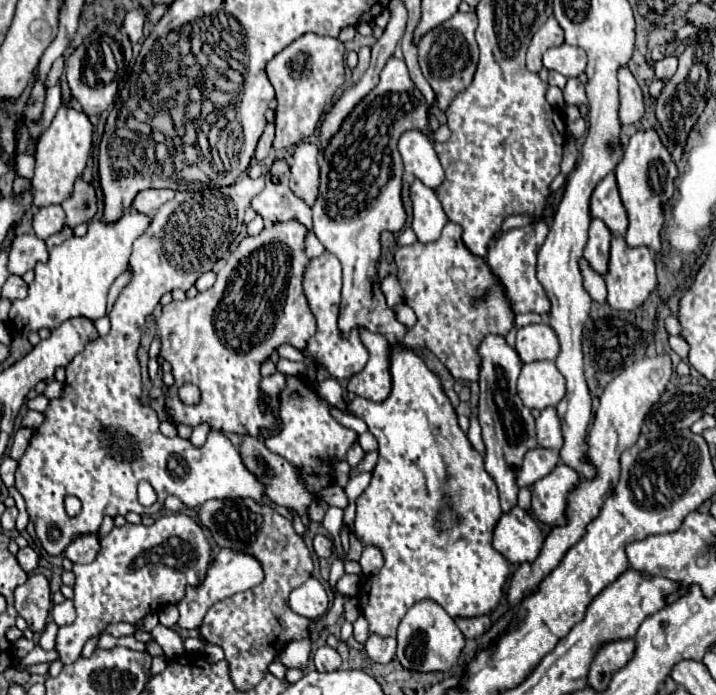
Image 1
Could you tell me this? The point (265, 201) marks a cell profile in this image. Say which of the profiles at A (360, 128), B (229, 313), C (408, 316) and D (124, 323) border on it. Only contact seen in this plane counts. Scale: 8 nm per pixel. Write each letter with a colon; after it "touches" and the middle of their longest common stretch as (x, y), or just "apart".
A: touches (311, 217)
B: touches (289, 220)
C: apart
D: touches (259, 192)

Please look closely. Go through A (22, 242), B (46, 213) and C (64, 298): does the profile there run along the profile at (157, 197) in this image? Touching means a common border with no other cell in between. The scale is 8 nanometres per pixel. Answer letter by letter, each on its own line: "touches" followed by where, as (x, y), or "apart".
A: apart
B: apart
C: touches (140, 212)

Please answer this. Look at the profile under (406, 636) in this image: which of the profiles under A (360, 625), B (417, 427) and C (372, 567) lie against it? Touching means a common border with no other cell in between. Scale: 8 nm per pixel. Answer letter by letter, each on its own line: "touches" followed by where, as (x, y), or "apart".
A: apart
B: touches (418, 602)
C: apart

